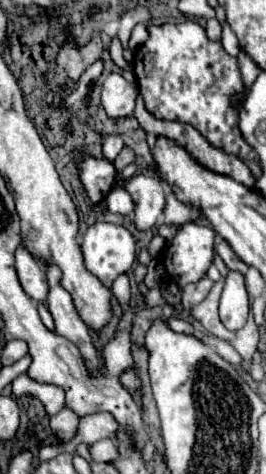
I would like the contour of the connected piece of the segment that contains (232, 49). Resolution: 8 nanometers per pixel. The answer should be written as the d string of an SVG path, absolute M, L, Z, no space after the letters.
M227 22L222 26L221 44L224 50L233 57L237 57L241 50L237 36Z

